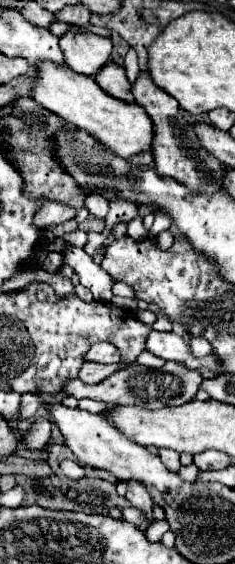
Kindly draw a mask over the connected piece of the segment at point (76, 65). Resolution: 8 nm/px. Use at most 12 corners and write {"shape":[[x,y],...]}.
{"shape":[[70,28],[68,68],[92,76],[110,60],[110,38]]}

